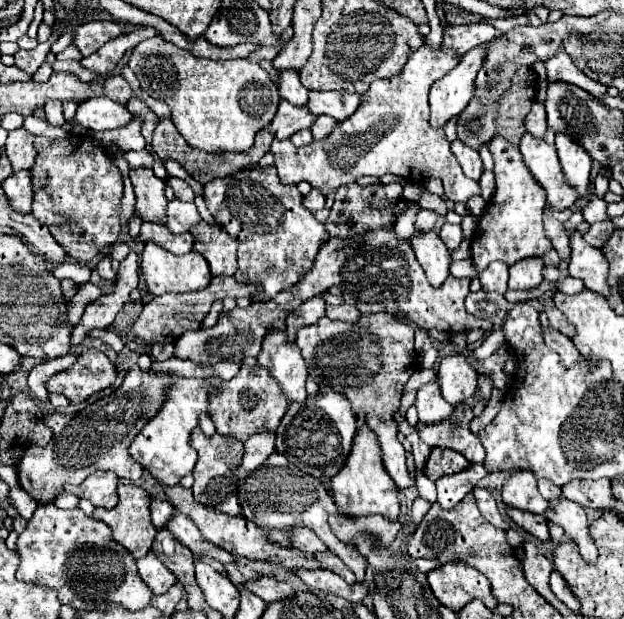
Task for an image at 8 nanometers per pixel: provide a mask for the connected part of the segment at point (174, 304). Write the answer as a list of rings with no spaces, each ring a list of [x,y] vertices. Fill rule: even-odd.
[[[214,277],[212,283],[202,289],[202,291],[196,291],[196,293],[184,293],[184,295],[174,295],[174,293],[168,293],[168,295],[162,295],[162,297],[154,297],[150,303],[144,305],[138,321],[134,323],[132,327],[132,333],[134,337],[140,337],[142,341],[151,347],[152,343],[174,343],[186,329],[198,329],[204,321],[204,317],[208,315],[212,303],[216,299],[224,299],[224,297],[232,297],[232,299],[238,299],[238,297],[248,297],[252,299],[254,295],[258,297],[258,289],[252,285],[252,283],[236,283],[232,277]]]

